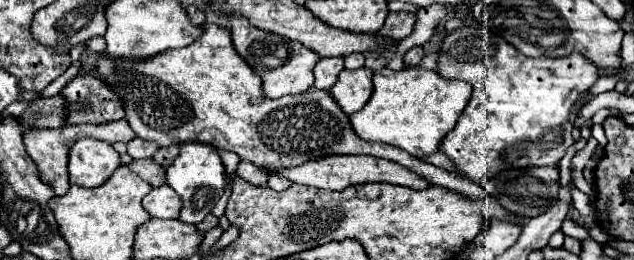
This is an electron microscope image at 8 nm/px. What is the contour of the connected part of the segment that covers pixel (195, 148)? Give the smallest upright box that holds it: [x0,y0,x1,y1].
[166,143,226,225]

